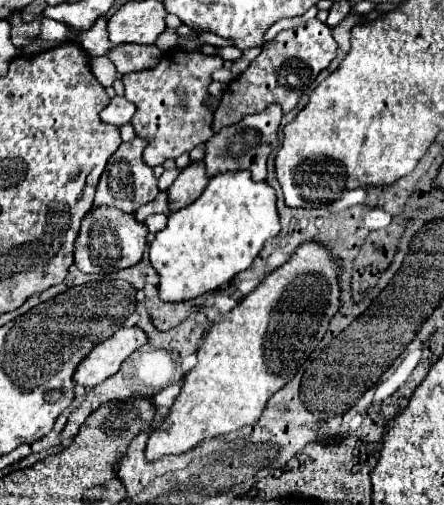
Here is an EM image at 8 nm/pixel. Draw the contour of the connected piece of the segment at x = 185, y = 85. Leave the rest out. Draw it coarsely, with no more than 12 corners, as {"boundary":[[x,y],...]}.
{"boundary":[[170,49],[122,77],[150,167],[208,141],[204,105],[224,67]]}

